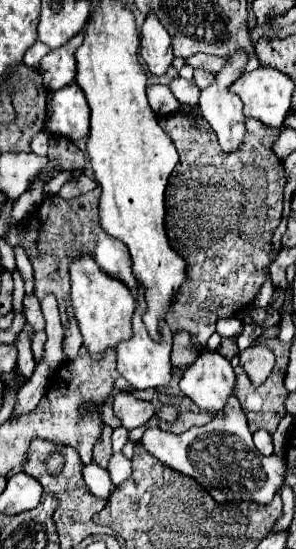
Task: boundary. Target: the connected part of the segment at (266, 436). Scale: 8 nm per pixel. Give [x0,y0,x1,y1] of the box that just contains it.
[254,429,272,455]

